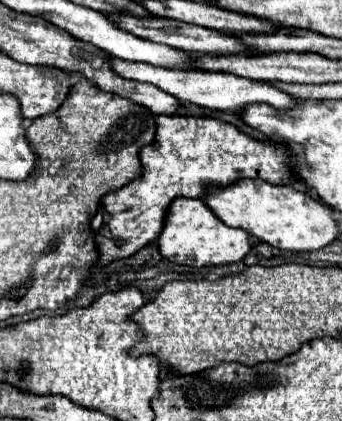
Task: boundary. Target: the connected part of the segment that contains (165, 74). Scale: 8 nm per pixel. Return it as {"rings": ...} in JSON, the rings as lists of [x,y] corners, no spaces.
{"rings":[[[117,57],[111,59],[111,67],[113,67],[113,71],[117,71],[125,79],[153,83],[161,91],[165,91],[165,93],[181,99],[181,101],[195,103],[195,105],[207,107],[207,109],[241,113],[247,105],[253,105],[253,103],[267,103],[267,105],[277,107],[277,109],[289,109],[289,107],[293,109],[299,103],[299,99],[295,99],[293,95],[287,95],[285,91],[281,91],[279,87],[275,87],[269,81],[253,81],[253,79],[245,79],[245,77],[239,77],[239,75],[231,75],[231,73],[163,69],[163,67],[153,67],[153,65],[147,65],[147,63],[129,63],[129,61],[123,61],[123,59],[117,59]]]}

